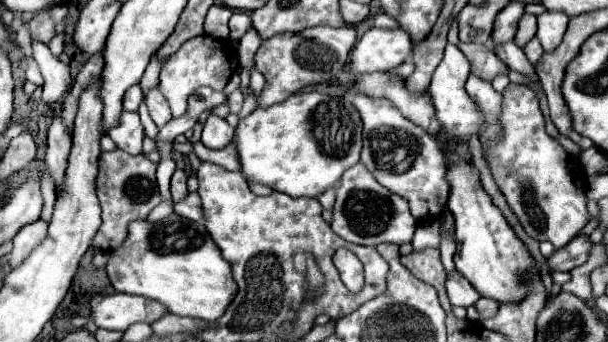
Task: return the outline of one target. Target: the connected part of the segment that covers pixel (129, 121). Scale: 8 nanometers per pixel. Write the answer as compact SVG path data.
M123 112L121 114L121 124L113 130L107 132L111 136L111 140L117 144L119 150L127 152L127 154L141 154L141 146L143 146L143 126L139 122L139 114L137 112Z

